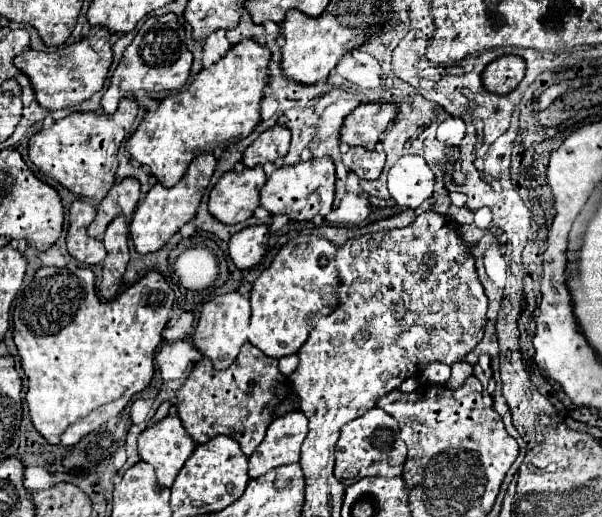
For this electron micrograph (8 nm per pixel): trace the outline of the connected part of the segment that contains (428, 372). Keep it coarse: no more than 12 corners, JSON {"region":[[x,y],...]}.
{"region":[[434,362],[426,366],[428,382],[446,384],[450,366]]}

